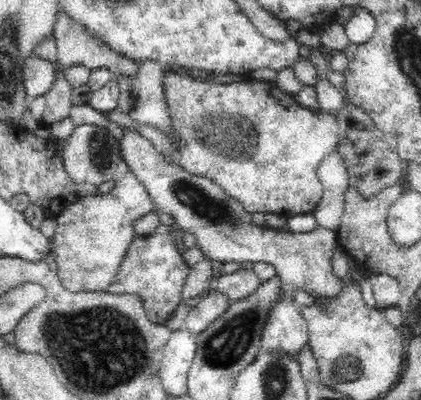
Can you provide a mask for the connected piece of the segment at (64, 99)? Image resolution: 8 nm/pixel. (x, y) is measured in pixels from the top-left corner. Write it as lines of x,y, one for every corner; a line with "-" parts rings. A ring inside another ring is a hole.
56,64
56,80
52,84
52,88
44,94
38,96
34,100
30,100
30,112
34,116
34,120
38,120
38,126
52,126
54,122
60,122
64,118
70,118
70,108
74,106
74,100
70,100
72,96
76,96
74,88
70,88
70,84
62,78
62,66

